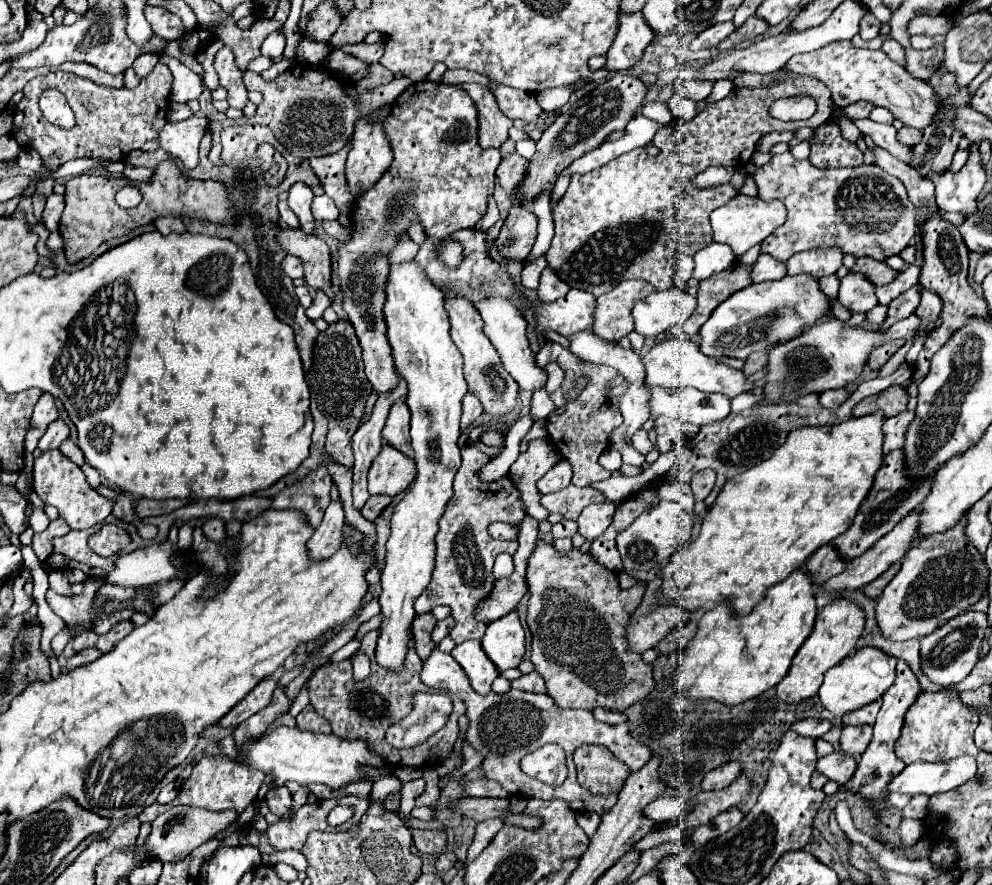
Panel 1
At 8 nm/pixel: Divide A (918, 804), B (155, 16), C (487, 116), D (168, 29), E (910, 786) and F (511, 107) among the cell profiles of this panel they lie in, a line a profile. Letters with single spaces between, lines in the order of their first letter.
A
B D
C
E
F

